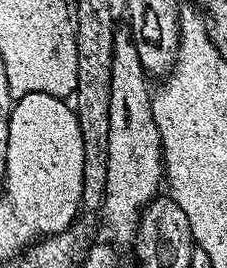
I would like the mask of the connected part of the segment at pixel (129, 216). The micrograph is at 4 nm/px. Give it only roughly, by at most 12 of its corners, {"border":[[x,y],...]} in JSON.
{"border":[[118,30],[102,228],[133,245],[164,184],[134,38]]}

